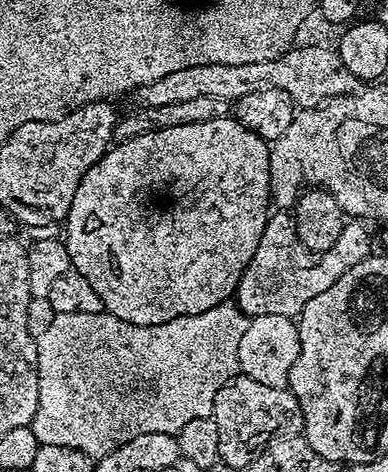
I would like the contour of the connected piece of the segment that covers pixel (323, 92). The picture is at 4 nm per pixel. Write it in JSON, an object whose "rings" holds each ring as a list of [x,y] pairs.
{"rings":[[[293,45],[276,58],[258,60],[254,63],[208,63],[182,68],[174,75],[175,97],[179,100],[194,100],[198,96],[210,96],[214,100],[232,104],[238,96],[252,92],[259,86],[282,88],[291,96],[297,107],[317,106],[327,98],[347,94],[357,89],[358,79],[342,64],[335,49],[329,46]]]}

